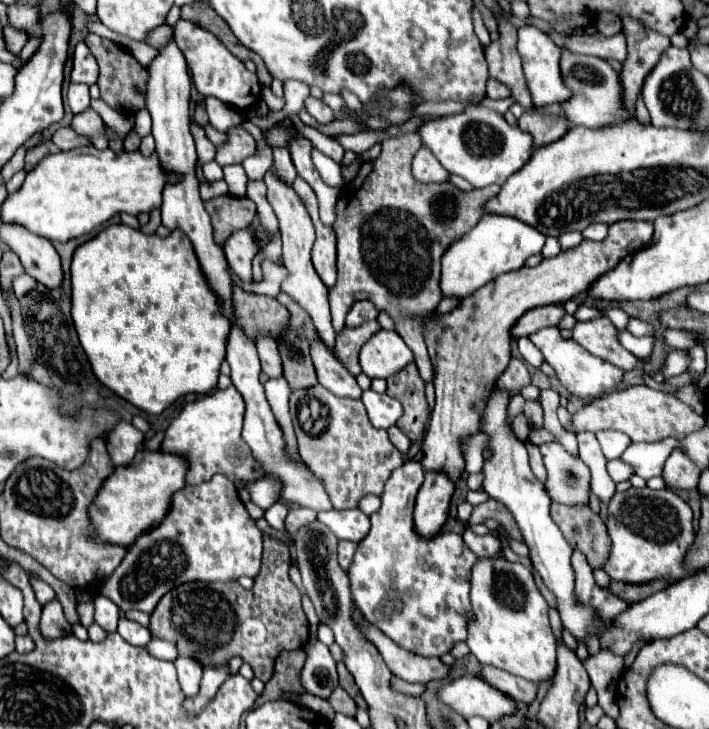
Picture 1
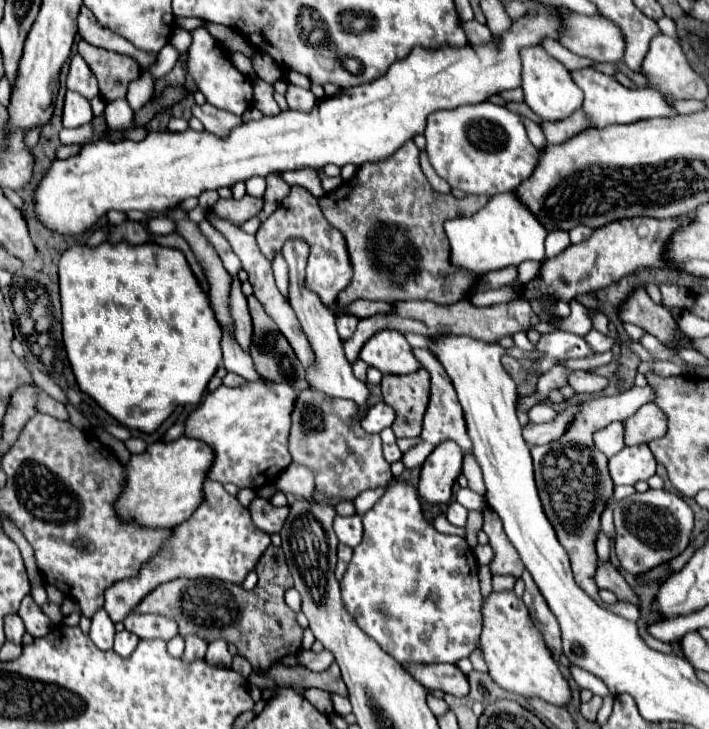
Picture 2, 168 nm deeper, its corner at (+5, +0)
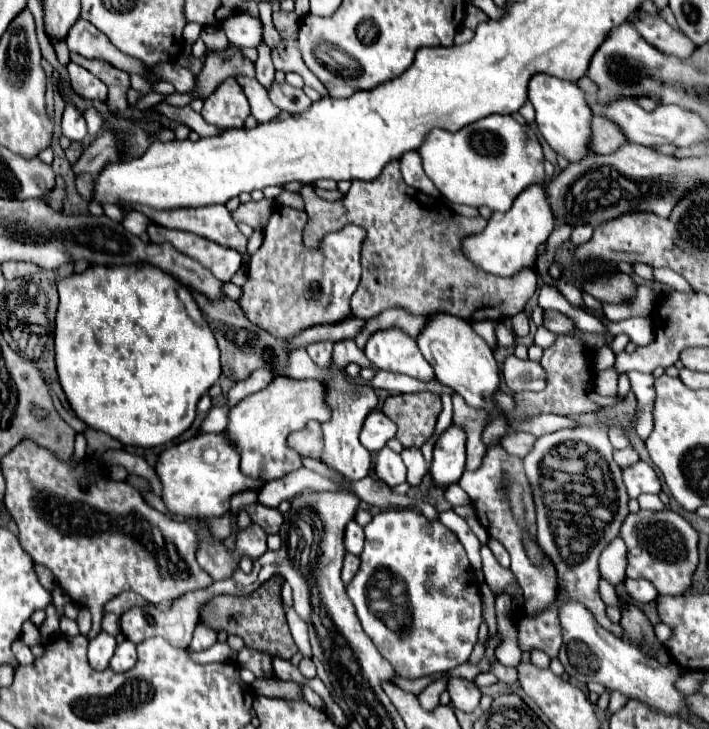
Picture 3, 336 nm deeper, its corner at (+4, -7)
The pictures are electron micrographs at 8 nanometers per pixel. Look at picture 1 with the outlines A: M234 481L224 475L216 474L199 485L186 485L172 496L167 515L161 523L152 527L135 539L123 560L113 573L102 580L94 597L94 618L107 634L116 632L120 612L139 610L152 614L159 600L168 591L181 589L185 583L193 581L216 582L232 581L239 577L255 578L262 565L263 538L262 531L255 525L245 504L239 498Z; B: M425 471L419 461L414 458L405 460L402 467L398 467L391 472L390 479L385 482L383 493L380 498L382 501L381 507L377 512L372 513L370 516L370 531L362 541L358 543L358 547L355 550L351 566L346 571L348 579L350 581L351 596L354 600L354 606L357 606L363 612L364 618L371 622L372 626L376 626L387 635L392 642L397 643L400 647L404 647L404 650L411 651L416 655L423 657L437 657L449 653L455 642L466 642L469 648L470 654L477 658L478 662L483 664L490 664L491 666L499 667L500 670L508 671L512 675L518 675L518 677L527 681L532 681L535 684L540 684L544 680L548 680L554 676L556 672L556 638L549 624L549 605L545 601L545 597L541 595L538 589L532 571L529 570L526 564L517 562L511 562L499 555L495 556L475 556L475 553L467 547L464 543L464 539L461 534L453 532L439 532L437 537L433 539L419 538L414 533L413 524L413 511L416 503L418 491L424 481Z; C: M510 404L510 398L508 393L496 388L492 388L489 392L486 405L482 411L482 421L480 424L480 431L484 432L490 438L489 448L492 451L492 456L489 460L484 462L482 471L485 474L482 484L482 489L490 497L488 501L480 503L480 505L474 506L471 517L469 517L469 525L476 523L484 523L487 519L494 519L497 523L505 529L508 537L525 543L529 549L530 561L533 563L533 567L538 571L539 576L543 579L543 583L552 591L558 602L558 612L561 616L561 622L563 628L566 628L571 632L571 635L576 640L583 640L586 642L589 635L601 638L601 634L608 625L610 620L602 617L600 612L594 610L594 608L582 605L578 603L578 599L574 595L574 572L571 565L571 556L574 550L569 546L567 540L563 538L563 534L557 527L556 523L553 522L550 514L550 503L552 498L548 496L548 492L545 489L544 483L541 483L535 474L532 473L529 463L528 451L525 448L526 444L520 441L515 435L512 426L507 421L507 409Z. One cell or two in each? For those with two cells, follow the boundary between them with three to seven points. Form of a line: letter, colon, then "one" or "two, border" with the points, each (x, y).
A: two, border (96, 593), (106, 596), (120, 611)
B: two, border (477, 556), (469, 573), (471, 618), (466, 624), (466, 641)
C: two, border (490, 498), (492, 497), (500, 501), (511, 513), (524, 542)

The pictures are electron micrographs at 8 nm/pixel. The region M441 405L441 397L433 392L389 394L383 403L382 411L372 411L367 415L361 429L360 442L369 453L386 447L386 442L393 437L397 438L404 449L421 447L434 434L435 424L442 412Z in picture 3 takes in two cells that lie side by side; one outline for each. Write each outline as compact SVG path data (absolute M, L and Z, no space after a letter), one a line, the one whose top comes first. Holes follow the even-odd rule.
M433 392L389 394L382 411L397 426L396 438L404 449L421 447L434 433L442 412L439 395Z
M372 411L367 415L360 433L360 442L369 453L380 451L386 442L396 437L397 426L383 411Z

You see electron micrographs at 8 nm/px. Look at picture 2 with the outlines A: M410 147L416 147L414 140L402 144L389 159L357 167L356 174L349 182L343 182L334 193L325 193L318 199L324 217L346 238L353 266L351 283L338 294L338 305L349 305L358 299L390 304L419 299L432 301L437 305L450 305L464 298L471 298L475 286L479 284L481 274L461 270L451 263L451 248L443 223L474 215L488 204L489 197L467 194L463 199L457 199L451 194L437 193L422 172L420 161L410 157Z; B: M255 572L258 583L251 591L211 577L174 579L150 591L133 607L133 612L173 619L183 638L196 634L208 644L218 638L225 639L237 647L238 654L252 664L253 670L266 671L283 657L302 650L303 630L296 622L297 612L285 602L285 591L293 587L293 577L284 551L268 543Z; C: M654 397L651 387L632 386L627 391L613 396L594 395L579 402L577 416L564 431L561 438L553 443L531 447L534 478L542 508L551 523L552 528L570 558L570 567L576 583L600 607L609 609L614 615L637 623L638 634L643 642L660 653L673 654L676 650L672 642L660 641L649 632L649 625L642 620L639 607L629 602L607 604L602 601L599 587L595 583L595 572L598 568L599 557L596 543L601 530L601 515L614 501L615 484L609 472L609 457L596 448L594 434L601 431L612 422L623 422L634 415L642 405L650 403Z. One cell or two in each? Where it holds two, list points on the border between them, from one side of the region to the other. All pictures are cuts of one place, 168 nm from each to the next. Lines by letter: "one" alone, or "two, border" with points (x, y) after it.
A: one
B: one
C: one

